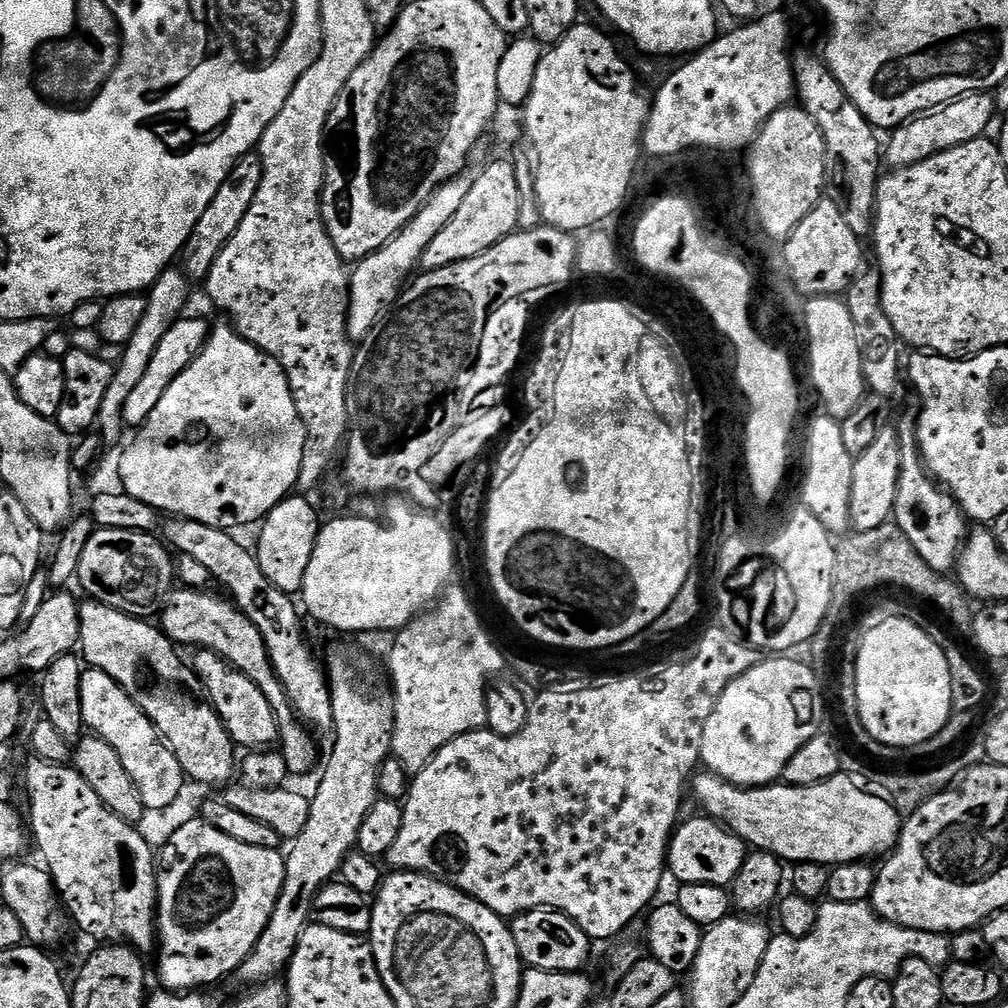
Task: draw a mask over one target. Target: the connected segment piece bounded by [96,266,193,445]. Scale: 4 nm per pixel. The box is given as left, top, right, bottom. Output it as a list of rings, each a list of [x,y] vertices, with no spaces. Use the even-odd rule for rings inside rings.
[[[169,266],[165,272],[152,283],[150,291],[146,296],[146,310],[138,322],[138,330],[128,339],[127,344],[123,345],[120,356],[120,365],[115,365],[110,387],[106,390],[106,398],[102,398],[102,410],[98,414],[96,424],[100,428],[99,435],[103,443],[116,444],[120,440],[120,435],[126,432],[124,423],[124,403],[126,398],[130,398],[131,392],[138,386],[142,374],[146,374],[146,366],[150,366],[150,358],[154,358],[154,350],[158,350],[158,342],[174,326],[174,322],[185,315],[184,307],[188,304],[188,295],[191,294],[193,285],[190,283],[183,267]]]

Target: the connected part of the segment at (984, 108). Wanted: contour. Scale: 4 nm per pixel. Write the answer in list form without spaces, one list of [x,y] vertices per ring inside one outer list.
[[[971,92],[959,96],[957,100],[951,100],[941,108],[933,108],[895,129],[889,135],[892,137],[883,145],[883,159],[892,170],[914,166],[934,154],[942,154],[954,146],[981,139],[987,133],[984,131],[992,124],[992,116],[996,115],[996,101],[988,92]]]

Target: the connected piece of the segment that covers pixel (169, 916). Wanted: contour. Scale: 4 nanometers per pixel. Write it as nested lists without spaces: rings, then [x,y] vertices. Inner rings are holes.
[[[203,818],[188,820],[158,852],[156,873],[156,926],[160,952],[160,980],[169,992],[181,994],[216,984],[223,976],[231,977],[237,966],[254,950],[262,930],[274,914],[274,906],[284,885],[283,851],[274,848],[246,846],[234,842],[230,834],[214,830]]]

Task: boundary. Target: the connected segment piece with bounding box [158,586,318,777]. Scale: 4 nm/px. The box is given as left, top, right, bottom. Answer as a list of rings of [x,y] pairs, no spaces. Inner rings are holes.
[[[177,587],[168,593],[164,601],[158,616],[159,627],[177,646],[197,644],[197,649],[217,652],[232,667],[244,672],[246,678],[250,678],[250,682],[262,690],[262,694],[266,694],[266,702],[270,702],[276,715],[278,751],[286,758],[286,766],[293,777],[304,776],[316,764],[317,737],[305,727],[288,701],[282,682],[272,669],[272,659],[268,657],[258,626],[254,626],[254,622],[250,622],[250,618],[246,618],[246,614],[242,614],[231,599],[220,596],[215,596],[212,590]]]

